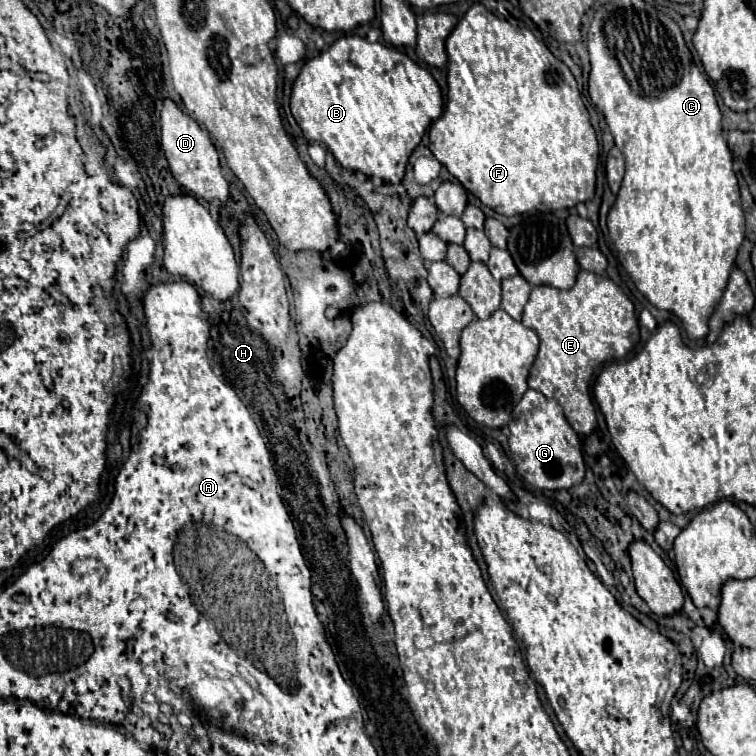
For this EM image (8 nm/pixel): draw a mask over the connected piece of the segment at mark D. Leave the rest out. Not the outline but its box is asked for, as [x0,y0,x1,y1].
[161,99,229,203]

